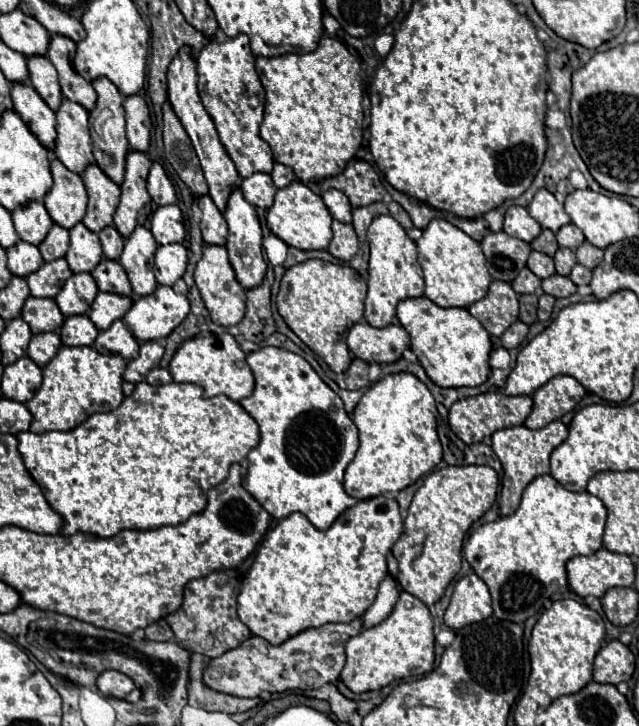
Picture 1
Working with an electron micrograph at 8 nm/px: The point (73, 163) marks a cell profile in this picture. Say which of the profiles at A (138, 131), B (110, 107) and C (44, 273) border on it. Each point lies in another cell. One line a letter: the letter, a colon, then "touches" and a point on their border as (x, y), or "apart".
A: apart
B: touches (91, 137)
C: apart

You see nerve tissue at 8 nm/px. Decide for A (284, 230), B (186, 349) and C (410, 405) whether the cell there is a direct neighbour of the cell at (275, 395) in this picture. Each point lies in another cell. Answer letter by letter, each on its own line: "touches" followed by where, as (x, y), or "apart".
A: apart
B: touches (253, 377)
C: touches (351, 460)

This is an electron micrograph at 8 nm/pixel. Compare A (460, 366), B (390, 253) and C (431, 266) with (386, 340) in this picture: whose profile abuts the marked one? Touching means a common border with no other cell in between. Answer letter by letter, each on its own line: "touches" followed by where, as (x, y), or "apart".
A: touches (405, 331)
B: touches (375, 326)
C: apart

